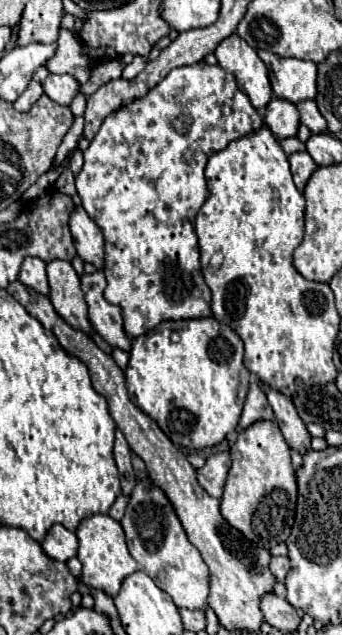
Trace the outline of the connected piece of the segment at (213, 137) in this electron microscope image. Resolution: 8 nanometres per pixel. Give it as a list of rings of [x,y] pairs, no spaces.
[[[195,63],[173,69],[145,97],[111,113],[85,155],[83,171],[75,185],[87,215],[101,227],[105,237],[105,299],[121,305],[125,331],[139,337],[163,319],[189,319],[211,315],[211,291],[203,281],[199,265],[199,247],[195,233],[195,215],[205,203],[205,165],[211,153],[263,125],[249,97],[237,89],[235,77],[219,65]]]

